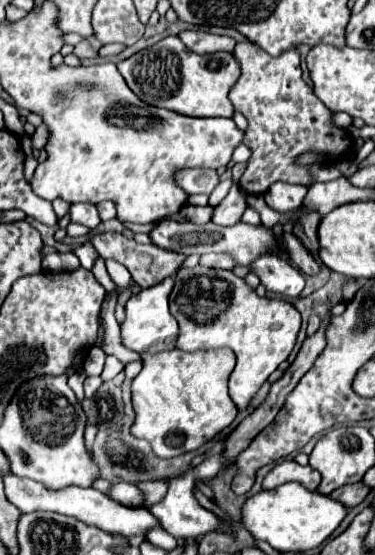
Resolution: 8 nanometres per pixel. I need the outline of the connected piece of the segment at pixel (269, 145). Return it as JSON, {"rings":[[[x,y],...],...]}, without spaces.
{"rings":[[[242,41],[236,43],[234,57],[242,65],[242,75],[230,93],[230,101],[236,111],[248,119],[244,145],[252,151],[244,175],[238,181],[246,195],[264,195],[270,185],[278,181],[312,185],[312,163],[298,165],[298,157],[306,151],[316,153],[328,163],[344,161],[354,155],[354,139],[348,129],[340,129],[332,123],[332,111],[302,81],[300,53],[296,47],[272,57],[258,43]]]}

